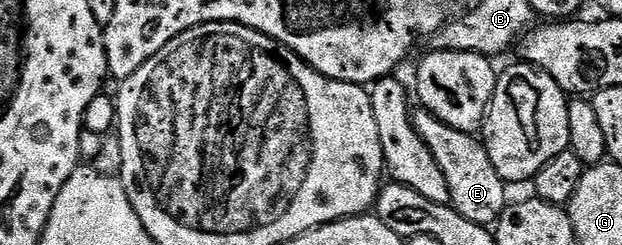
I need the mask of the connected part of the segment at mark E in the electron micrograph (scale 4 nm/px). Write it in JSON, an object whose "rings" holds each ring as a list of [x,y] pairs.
{"rings":[[[423,108],[415,111],[414,121],[417,132],[429,146],[430,152],[436,157],[445,174],[451,194],[450,204],[462,216],[466,216],[466,220],[474,220],[474,224],[479,226],[495,227],[496,221],[506,208],[506,201],[504,202],[506,183],[498,176],[483,141],[472,134],[450,128]]]}

